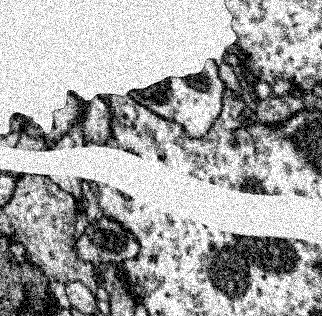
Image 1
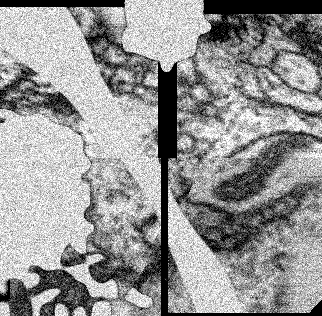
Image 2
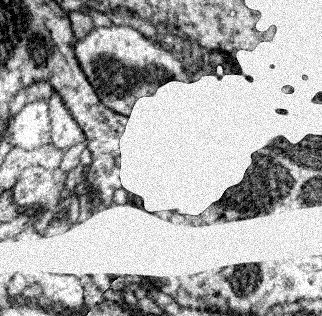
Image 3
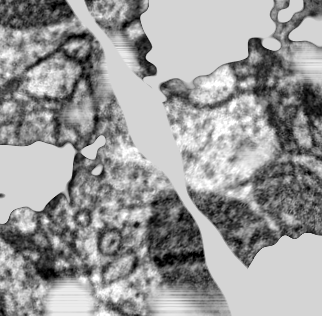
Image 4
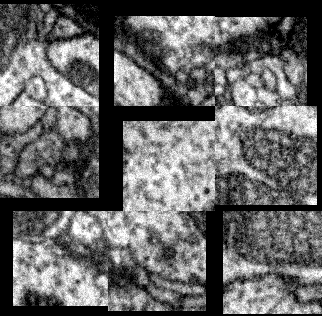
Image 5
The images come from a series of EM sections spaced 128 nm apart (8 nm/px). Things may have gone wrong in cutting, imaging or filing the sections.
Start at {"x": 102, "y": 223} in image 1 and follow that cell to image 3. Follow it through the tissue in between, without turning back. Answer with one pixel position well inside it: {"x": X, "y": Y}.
{"x": 56, "y": 222}

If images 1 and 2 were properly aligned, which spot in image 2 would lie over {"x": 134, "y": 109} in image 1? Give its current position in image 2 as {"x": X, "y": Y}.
{"x": 250, "y": 132}

